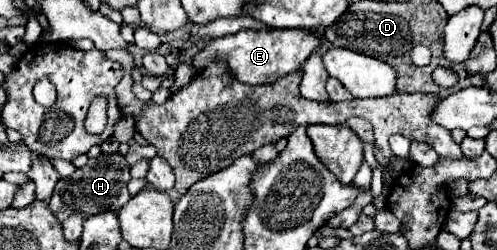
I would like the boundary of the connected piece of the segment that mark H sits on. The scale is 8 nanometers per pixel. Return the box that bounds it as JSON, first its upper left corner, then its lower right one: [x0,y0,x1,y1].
[49,154,131,222]

